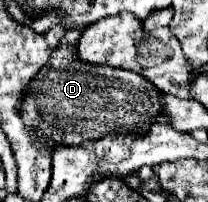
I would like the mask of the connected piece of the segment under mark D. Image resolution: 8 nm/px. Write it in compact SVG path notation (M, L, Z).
M64 43L52 51L50 61L28 83L18 115L26 129L50 139L50 149L54 149L56 145L76 147L80 141L102 139L108 131L136 131L144 135L156 123L162 109L162 93L148 79L120 67L84 63L78 59L76 45Z

